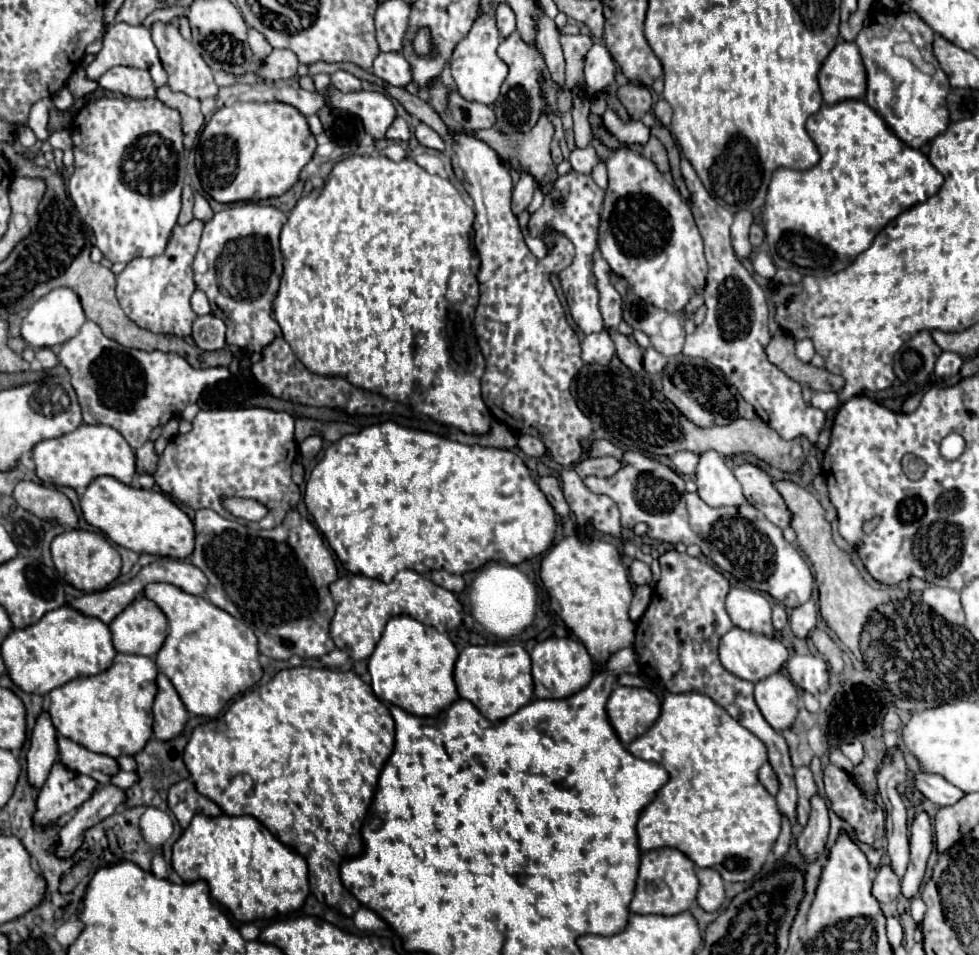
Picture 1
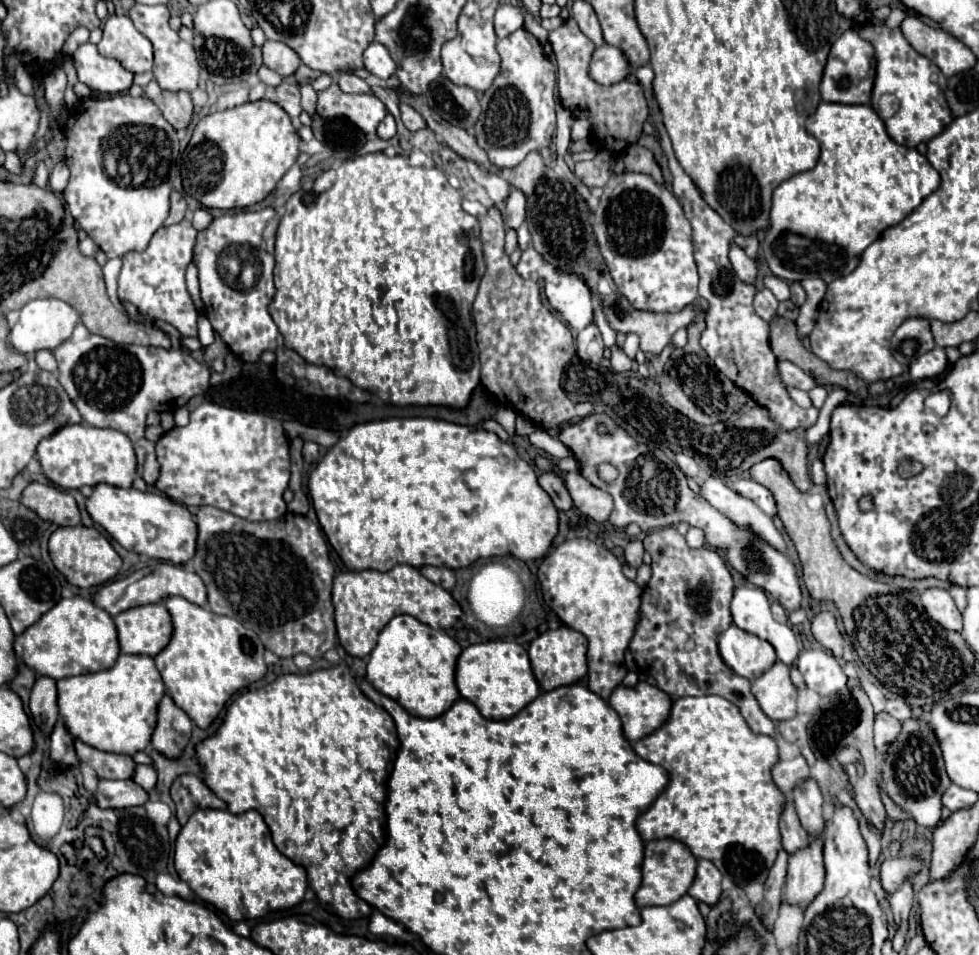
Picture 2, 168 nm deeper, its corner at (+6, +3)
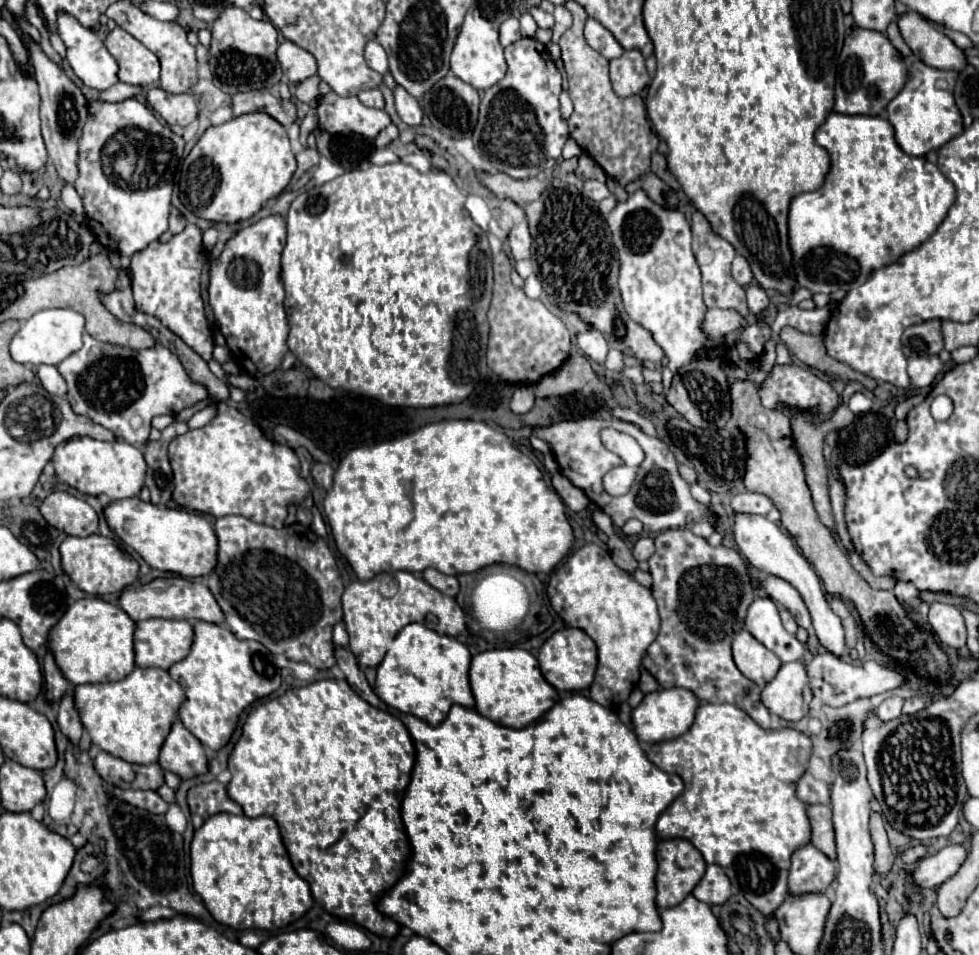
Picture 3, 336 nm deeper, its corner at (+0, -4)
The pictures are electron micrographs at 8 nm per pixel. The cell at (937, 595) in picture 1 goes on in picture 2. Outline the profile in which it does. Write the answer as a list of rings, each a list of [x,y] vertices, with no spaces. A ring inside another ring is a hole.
[[[927,589],[925,593],[921,593],[921,603],[927,611],[927,615],[937,621],[941,627],[949,629],[949,631],[961,631],[963,623],[961,623],[961,613],[955,607],[949,591],[945,589]]]

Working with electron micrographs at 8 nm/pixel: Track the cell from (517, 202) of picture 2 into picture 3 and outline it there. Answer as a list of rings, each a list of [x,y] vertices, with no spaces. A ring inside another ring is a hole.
[[[523,220],[519,226],[515,226],[509,232],[509,250],[515,260],[521,260],[529,256],[529,248],[531,248],[531,234],[529,234],[527,220]]]

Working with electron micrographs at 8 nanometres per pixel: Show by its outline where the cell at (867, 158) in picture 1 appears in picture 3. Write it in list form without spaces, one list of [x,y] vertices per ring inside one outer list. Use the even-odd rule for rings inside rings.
[[[831,112],[827,116],[827,120],[817,128],[815,132],[815,140],[819,146],[823,146],[829,156],[831,156],[831,168],[829,174],[825,176],[825,184],[819,190],[813,192],[803,192],[799,196],[795,196],[789,204],[789,248],[793,254],[793,272],[795,272],[795,280],[799,288],[807,288],[813,294],[815,292],[823,292],[823,294],[831,294],[837,290],[851,290],[861,286],[863,282],[867,282],[867,278],[871,276],[873,270],[891,264],[893,260],[897,260],[901,254],[917,248],[921,242],[925,242],[935,230],[937,226],[943,222],[943,218],[947,216],[947,210],[951,208],[951,204],[955,202],[955,186],[939,172],[939,168],[935,164],[931,164],[927,158],[917,158],[917,156],[907,156],[899,144],[895,142],[895,132],[893,126],[881,118],[881,116],[849,116],[849,114],[837,114]]]

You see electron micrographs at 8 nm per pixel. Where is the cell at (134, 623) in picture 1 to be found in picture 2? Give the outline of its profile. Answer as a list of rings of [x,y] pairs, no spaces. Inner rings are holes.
[[[163,603],[127,609],[115,617],[121,653],[155,657],[167,647],[173,635],[173,623]]]

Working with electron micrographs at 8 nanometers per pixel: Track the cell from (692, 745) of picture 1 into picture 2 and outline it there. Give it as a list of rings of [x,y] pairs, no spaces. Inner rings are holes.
[[[703,695],[703,697],[681,697],[673,703],[673,709],[671,709],[671,717],[669,721],[659,727],[655,733],[639,739],[635,745],[633,745],[635,753],[639,757],[643,757],[645,761],[651,761],[651,763],[657,763],[661,765],[667,773],[669,773],[669,785],[665,787],[665,791],[655,799],[655,803],[637,819],[637,831],[639,835],[643,837],[643,841],[653,841],[653,839],[665,839],[665,837],[671,837],[671,839],[677,839],[681,843],[685,843],[691,853],[697,857],[697,859],[707,859],[707,861],[713,861],[715,867],[729,879],[733,879],[739,887],[745,887],[747,883],[751,881],[759,881],[759,883],[765,883],[767,881],[767,875],[777,859],[777,853],[781,849],[781,833],[779,833],[779,817],[783,813],[783,807],[785,807],[785,801],[787,797],[777,789],[777,785],[773,783],[773,777],[771,777],[771,767],[779,761],[779,751],[777,751],[777,741],[769,735],[759,735],[759,733],[753,733],[749,729],[749,725],[745,723],[739,707],[723,697],[717,697],[717,695]]]

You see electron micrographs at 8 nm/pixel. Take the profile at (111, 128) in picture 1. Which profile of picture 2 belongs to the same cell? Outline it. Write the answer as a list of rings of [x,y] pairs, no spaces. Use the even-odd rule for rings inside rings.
[[[117,93],[81,101],[69,115],[65,139],[65,163],[71,171],[71,181],[63,191],[63,199],[73,219],[107,257],[143,251],[169,213],[169,193],[173,189],[169,169],[179,153],[175,129],[147,97],[135,99],[129,93]],[[105,149],[115,149],[113,153],[119,161],[115,179],[105,171]]]

